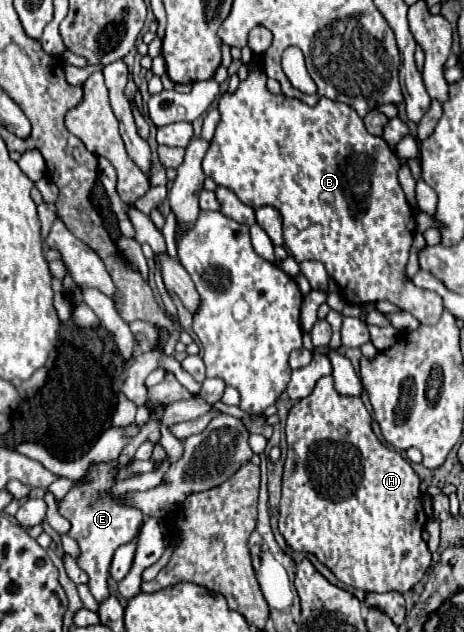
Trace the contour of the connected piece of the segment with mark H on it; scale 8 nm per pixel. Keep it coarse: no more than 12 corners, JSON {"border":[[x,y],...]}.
{"border":[[330,375],[286,423],[278,529],[362,591],[432,553],[420,477]]}

